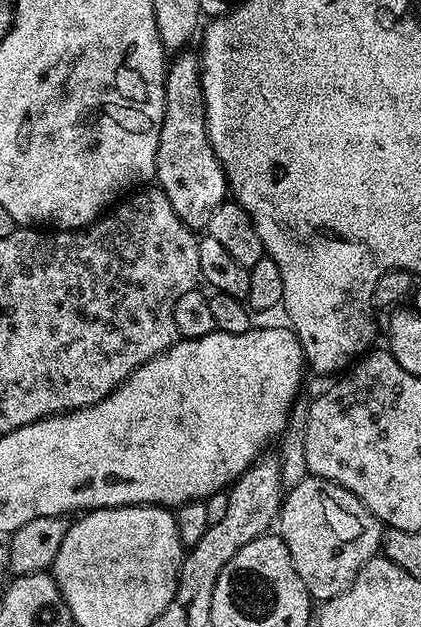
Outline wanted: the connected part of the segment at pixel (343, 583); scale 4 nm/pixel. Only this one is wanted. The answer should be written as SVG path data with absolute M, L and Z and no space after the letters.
M307 475L295 487L284 494L279 514L279 536L291 551L291 563L295 563L295 571L299 571L299 579L303 579L303 587L307 587L310 598L314 602L324 603L330 601L349 588L355 575L359 575L362 567L378 556L381 548L381 534L383 526L371 511L351 491L339 487L339 483L328 481L322 477Z

